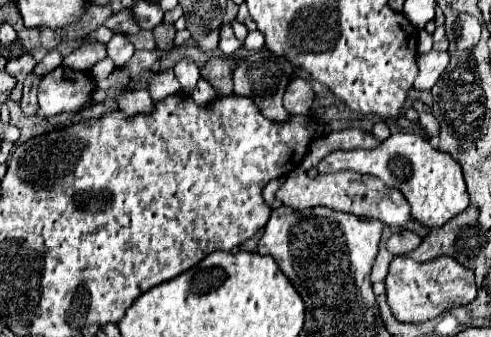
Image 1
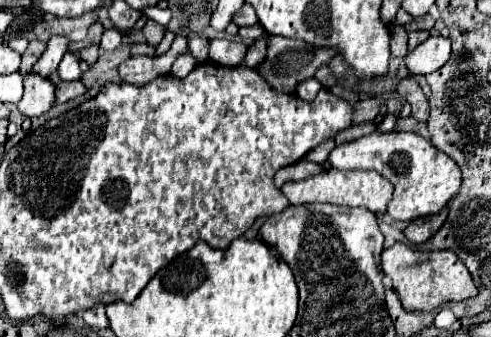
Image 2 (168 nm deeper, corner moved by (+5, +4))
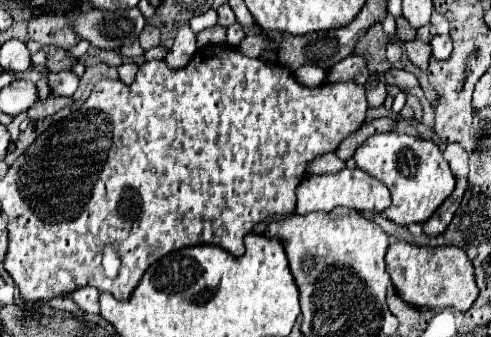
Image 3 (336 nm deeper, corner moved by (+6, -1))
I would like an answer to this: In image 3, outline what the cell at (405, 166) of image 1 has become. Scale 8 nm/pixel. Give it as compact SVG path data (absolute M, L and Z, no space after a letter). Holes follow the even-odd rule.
M387 132L369 136L355 150L355 164L359 170L375 176L389 188L393 202L385 210L385 214L399 226L423 224L425 220L429 220L455 188L455 176L449 164L443 160L439 146L407 134Z

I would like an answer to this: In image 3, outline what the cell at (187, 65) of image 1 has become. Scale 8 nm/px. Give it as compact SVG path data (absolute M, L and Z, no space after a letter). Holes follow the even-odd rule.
M183 26L179 32L177 32L177 38L171 46L171 50L167 52L167 66L171 66L173 70L179 70L183 68L191 58L193 54L197 52L197 42L195 42L195 32L189 28L189 26Z

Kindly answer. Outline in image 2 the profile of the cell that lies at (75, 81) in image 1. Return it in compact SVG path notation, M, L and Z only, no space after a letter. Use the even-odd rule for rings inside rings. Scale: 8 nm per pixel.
M36 73L26 75L24 79L24 95L16 103L18 111L26 117L38 117L50 111L54 103L54 85L50 79L40 77Z

